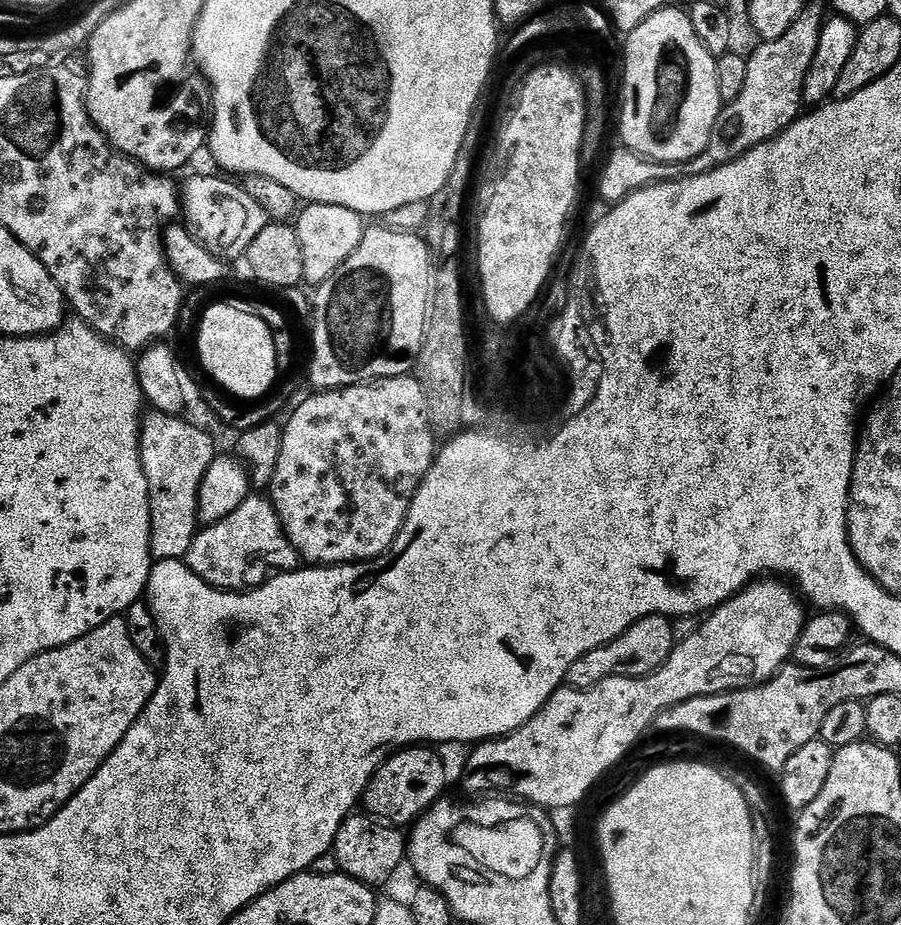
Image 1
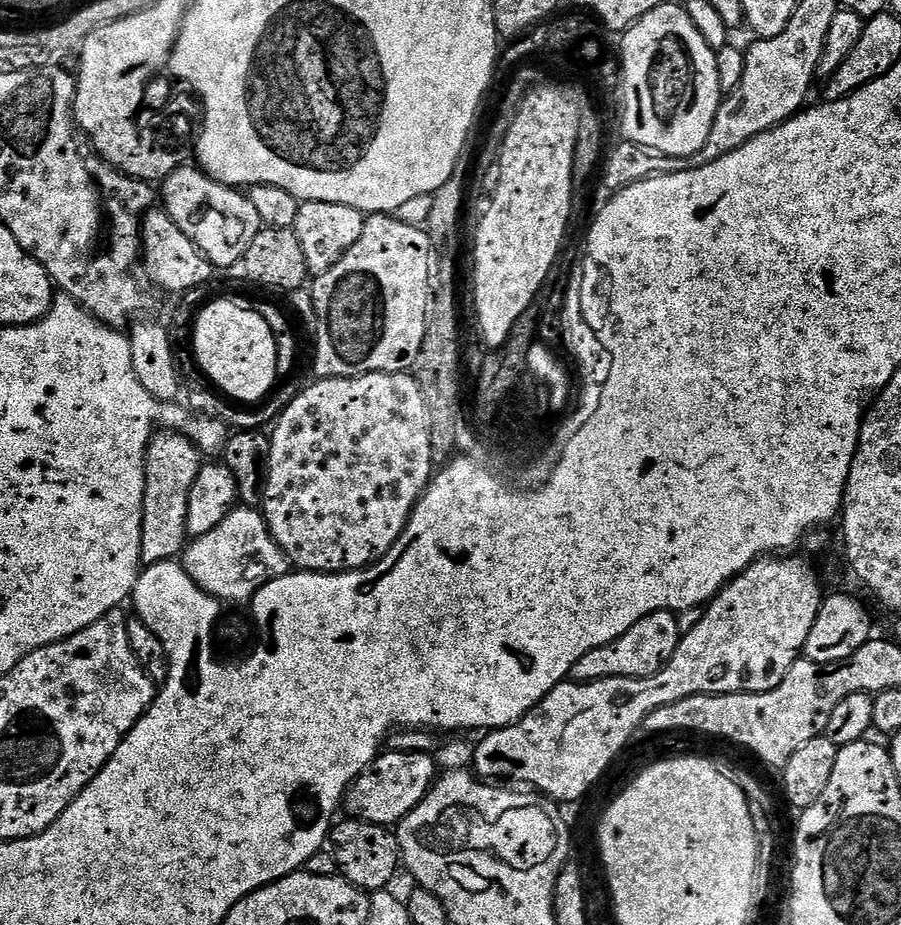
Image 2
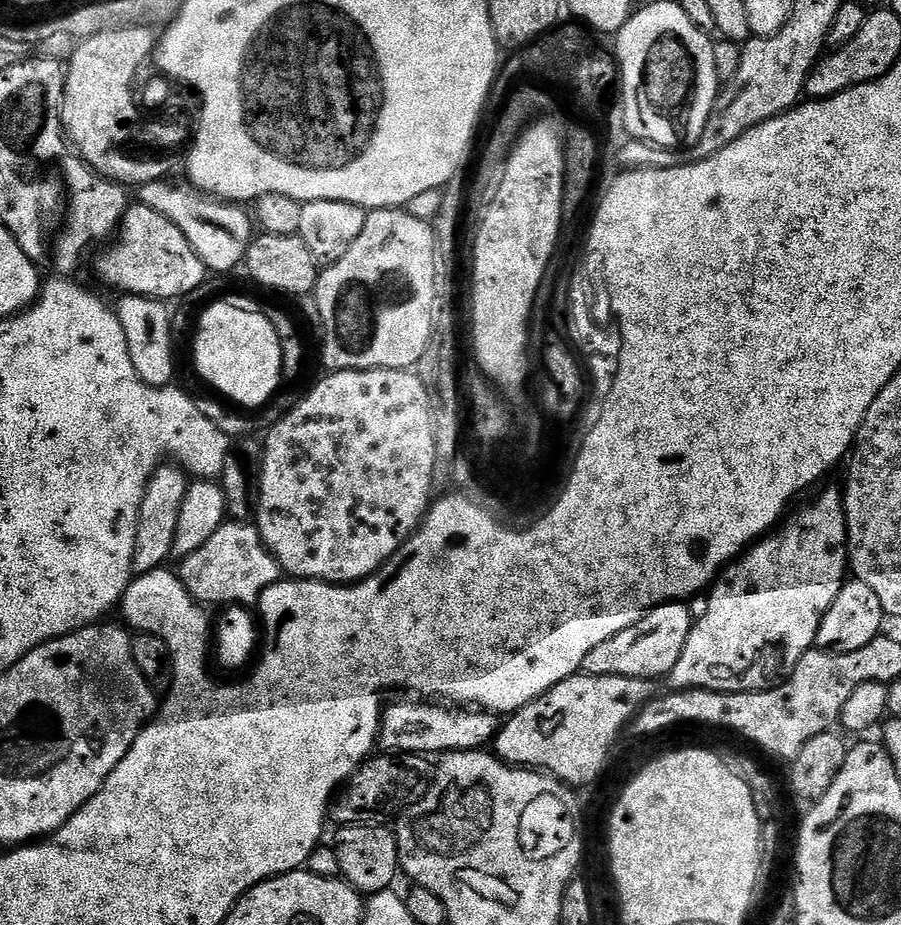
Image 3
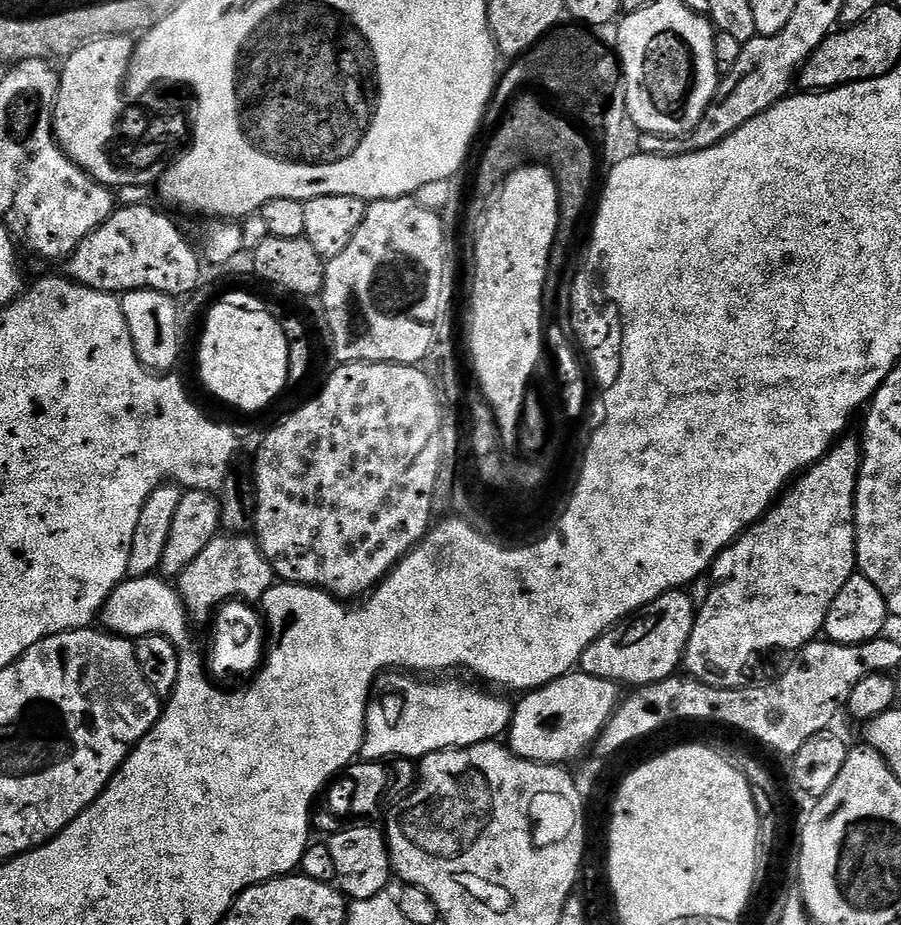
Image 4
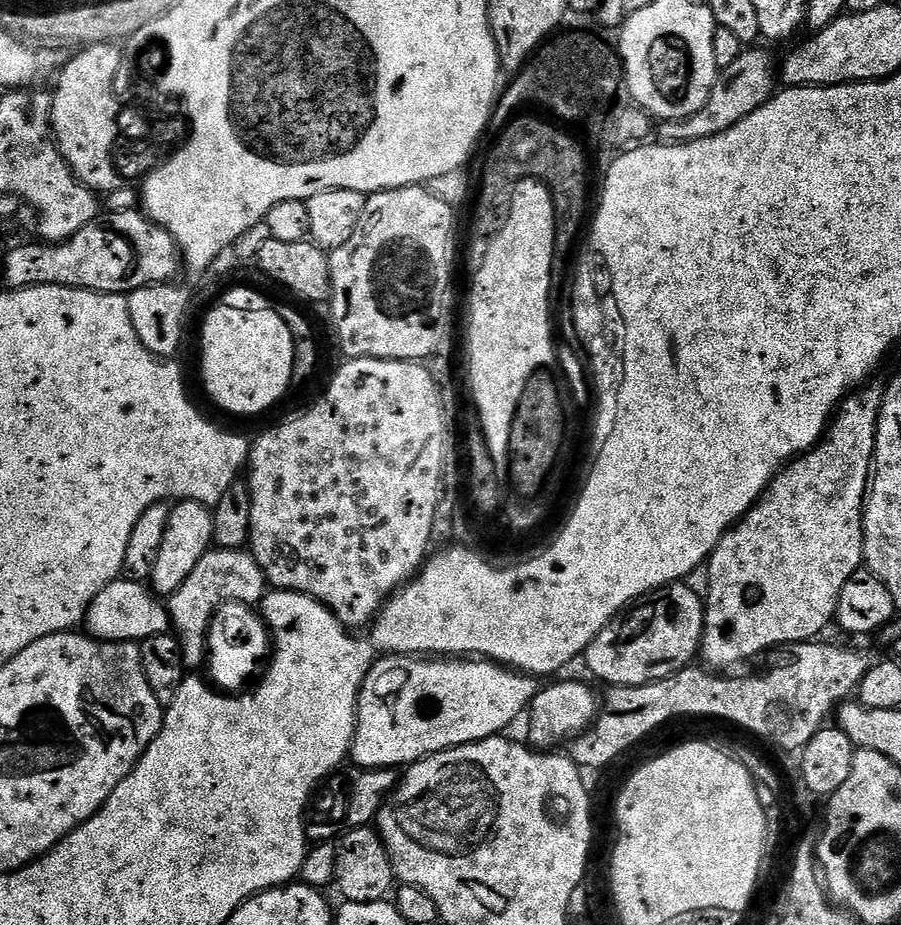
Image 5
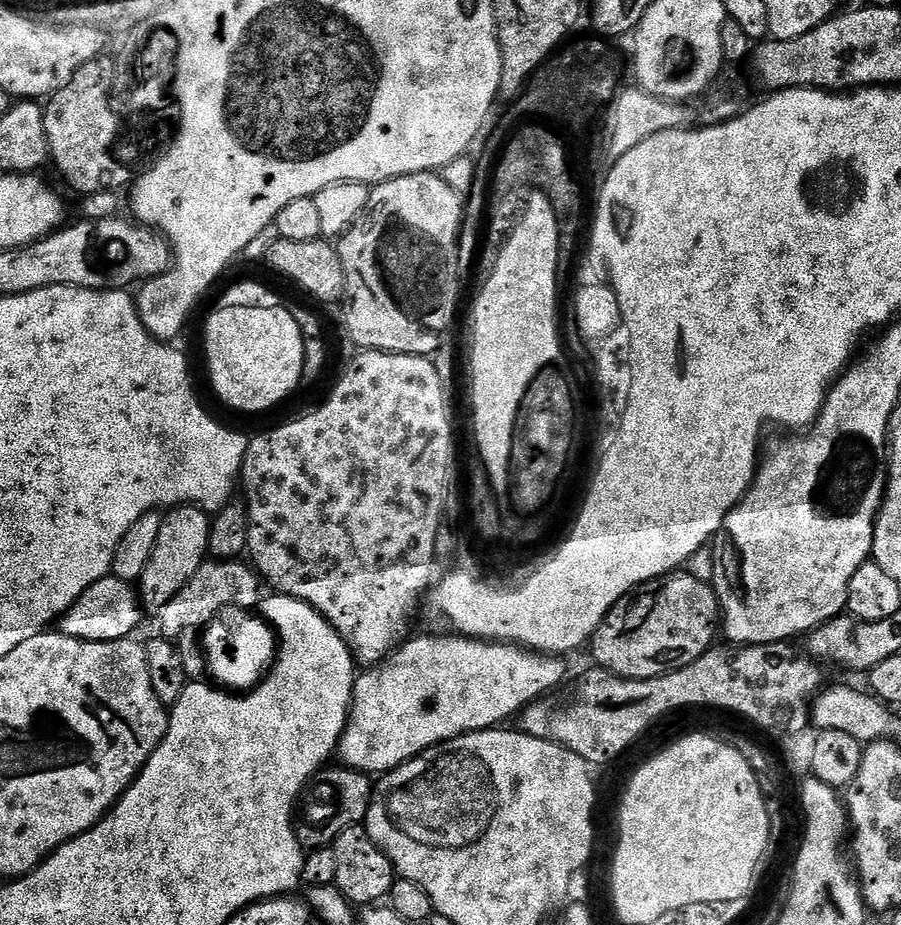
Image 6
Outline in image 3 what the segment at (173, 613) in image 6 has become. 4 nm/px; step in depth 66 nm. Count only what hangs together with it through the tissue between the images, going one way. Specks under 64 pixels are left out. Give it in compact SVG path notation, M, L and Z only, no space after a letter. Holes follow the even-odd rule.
M226 522L194 554L179 561L180 581L197 604L259 605L260 596L281 579L279 562L268 552L260 530L252 522Z

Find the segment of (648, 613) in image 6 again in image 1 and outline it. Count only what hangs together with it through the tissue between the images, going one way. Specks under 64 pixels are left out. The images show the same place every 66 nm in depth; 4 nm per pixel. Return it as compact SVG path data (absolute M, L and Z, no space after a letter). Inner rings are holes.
M647 616L634 622L634 626L630 626L618 638L582 654L582 658L570 666L567 687L593 688L598 686L598 682L615 676L649 676L664 665L677 643L673 621L669 617Z

